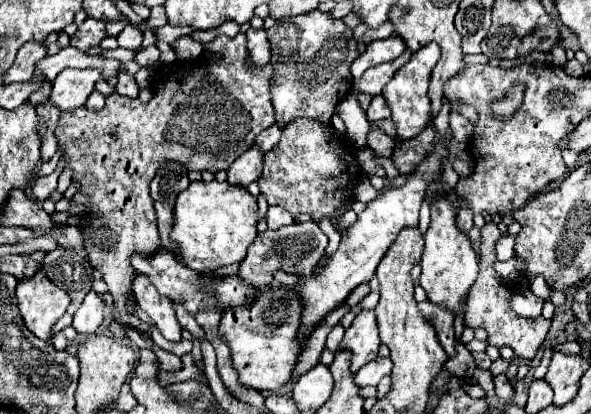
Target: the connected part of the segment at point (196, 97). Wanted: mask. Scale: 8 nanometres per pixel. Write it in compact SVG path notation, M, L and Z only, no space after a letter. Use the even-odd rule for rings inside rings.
M242 32L236 38L218 36L210 44L204 44L204 50L220 52L222 62L210 64L206 58L200 58L194 64L178 64L180 68L188 66L188 70L180 70L178 74L156 82L154 96L148 104L142 104L138 98L130 100L118 94L110 94L106 96L106 106L100 112L90 112L80 106L74 110L74 114L60 114L54 130L58 144L66 148L64 156L68 158L68 166L74 170L74 180L82 184L72 202L86 206L86 210L78 214L86 240L84 250L88 254L88 262L102 274L104 282L108 284L108 292L114 298L116 314L110 316L108 328L118 340L126 338L128 326L118 322L118 316L132 316L132 312L126 308L126 302L134 298L132 280L136 276L130 258L132 254L150 258L160 250L156 212L150 198L150 182L156 176L158 166L162 166L166 158L174 158L186 164L188 171L228 170L230 164L254 144L254 138L274 124L274 108L270 102L270 70L274 68L268 64L260 72L246 70L246 36Z

